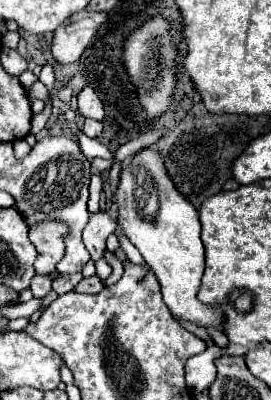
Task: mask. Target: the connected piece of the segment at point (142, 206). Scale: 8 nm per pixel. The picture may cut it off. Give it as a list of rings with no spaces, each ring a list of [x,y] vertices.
[[[142,149],[124,163],[116,201],[120,207],[118,223],[156,273],[162,285],[164,303],[168,305],[172,317],[178,321],[190,321],[204,329],[214,327],[216,331],[224,331],[224,313],[220,311],[220,305],[206,305],[198,301],[204,273],[204,245],[200,241],[198,211],[176,191],[156,151]]]

